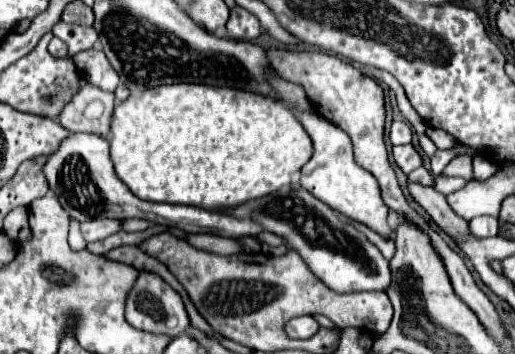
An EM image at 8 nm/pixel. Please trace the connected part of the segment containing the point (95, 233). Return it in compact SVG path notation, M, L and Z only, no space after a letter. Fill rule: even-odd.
M86 220L80 224L80 230L86 242L96 242L116 234L120 230L120 220Z

